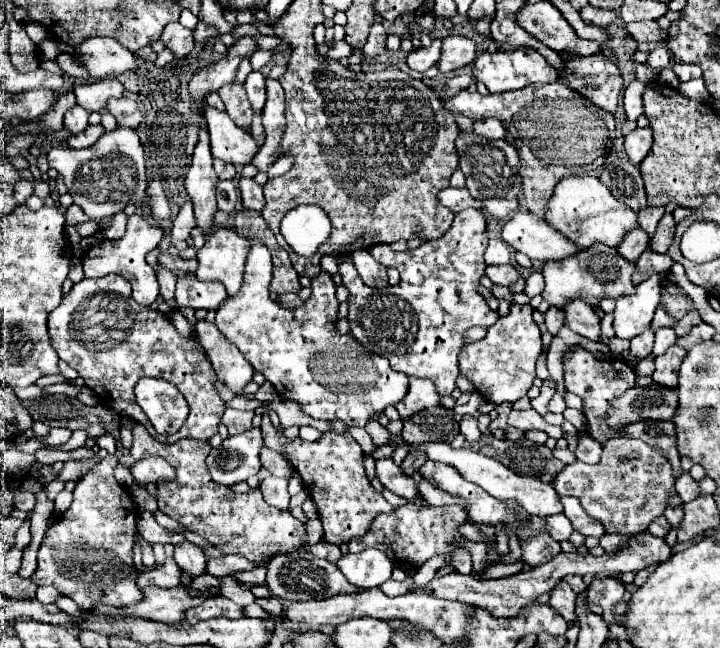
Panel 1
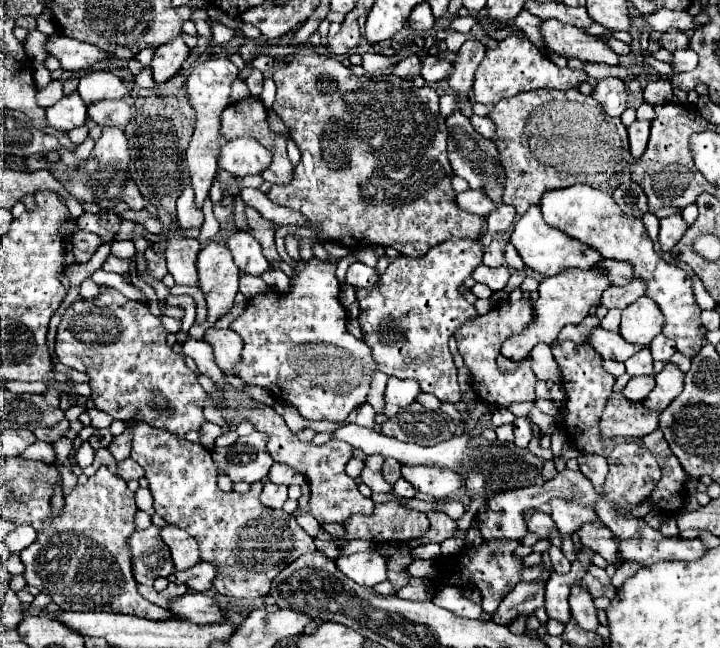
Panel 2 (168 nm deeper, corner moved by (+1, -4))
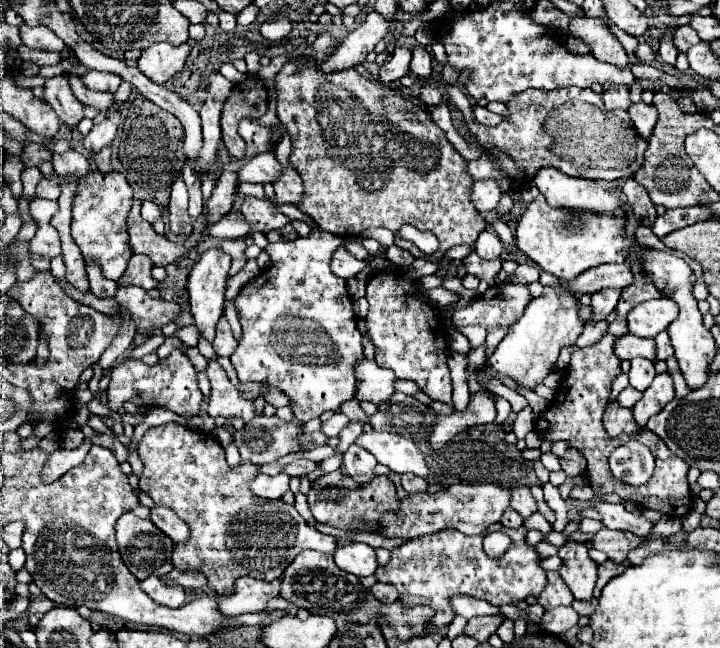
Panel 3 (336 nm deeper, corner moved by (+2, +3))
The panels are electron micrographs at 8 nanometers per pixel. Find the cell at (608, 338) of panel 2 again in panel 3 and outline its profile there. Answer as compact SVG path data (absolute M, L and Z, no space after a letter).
M623 335L615 343L615 355L619 359L631 361L635 357L649 359L651 363L657 363L659 359L655 357L655 339L641 339L635 335Z

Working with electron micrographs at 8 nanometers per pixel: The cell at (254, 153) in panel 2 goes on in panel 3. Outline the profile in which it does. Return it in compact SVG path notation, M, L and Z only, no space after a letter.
M259 153L255 155L241 171L239 179L249 181L249 183L275 183L281 177L283 167L275 159L273 153Z

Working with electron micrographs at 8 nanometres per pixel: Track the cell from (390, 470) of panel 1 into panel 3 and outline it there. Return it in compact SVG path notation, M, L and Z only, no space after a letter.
M355 443L343 455L343 467L347 475L353 477L357 483L369 483L373 479L375 465L377 465L377 459Z

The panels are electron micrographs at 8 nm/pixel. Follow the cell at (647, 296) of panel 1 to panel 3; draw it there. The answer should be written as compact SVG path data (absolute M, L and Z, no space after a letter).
M653 299L631 309L627 321L629 331L637 337L657 337L677 319L677 303L673 299Z

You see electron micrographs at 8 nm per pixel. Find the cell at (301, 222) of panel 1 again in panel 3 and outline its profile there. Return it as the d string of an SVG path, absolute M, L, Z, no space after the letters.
M313 227L311 235L299 237L295 241L270 243L265 249L271 264L261 271L253 281L241 287L235 297L237 315L243 327L243 339L237 351L231 355L231 363L237 371L241 383L269 383L283 391L293 407L299 421L309 421L325 411L335 411L347 399L355 397L355 363L363 359L361 333L355 325L353 301L347 293L345 279L331 273L331 257L343 239L329 235L327 231L317 231Z

